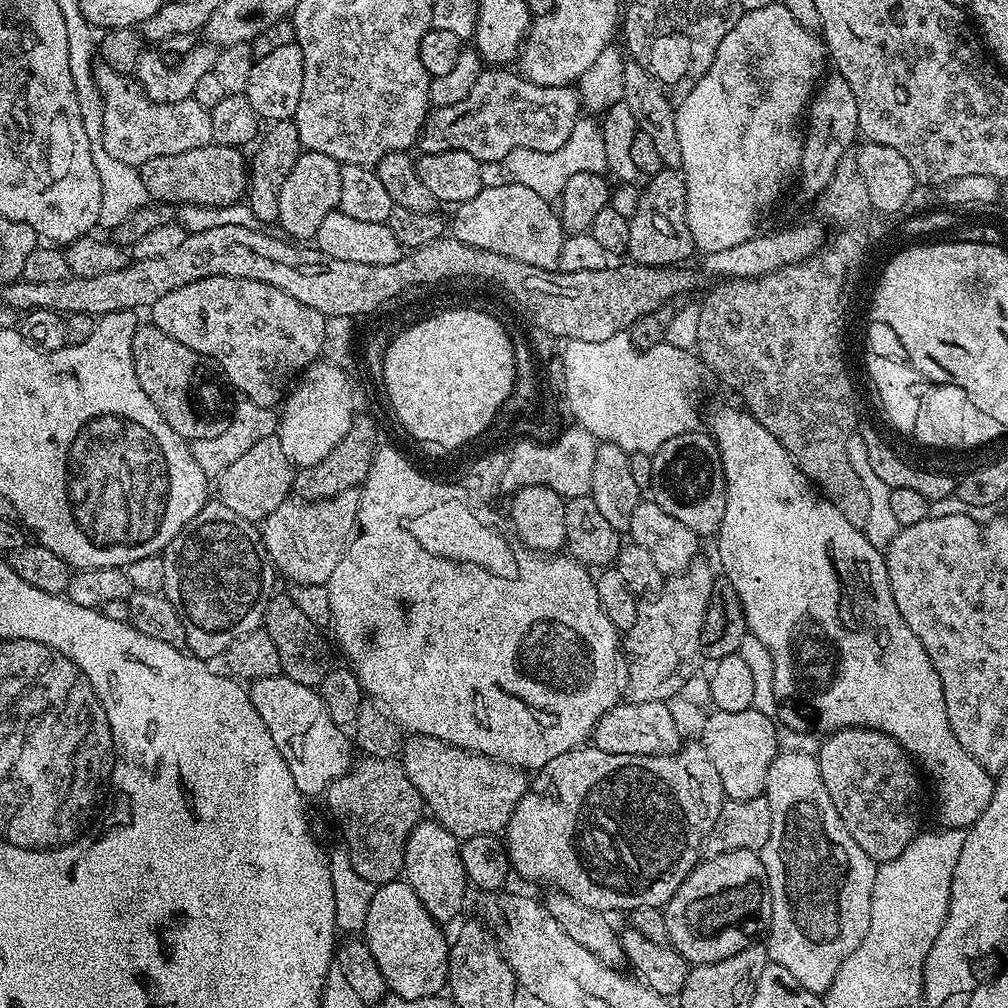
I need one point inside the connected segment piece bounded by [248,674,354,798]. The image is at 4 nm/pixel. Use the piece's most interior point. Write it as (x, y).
(316, 750)

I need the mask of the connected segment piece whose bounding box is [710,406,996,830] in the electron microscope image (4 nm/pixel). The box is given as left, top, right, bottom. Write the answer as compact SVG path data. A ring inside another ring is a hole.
M735 406L736 408L720 408L712 416L712 428L710 427L710 435L716 441L717 446L720 447L720 457L722 458L722 468L724 470L724 477L728 483L728 493L726 494L726 514L722 514L722 526L720 531L714 537L716 543L716 552L720 555L720 564L724 567L722 572L723 579L729 580L734 586L734 590L738 590L738 598L742 602L742 610L746 614L746 622L748 623L748 630L751 635L758 638L758 642L762 642L762 646L766 646L766 650L770 650L770 658L772 659L772 693L776 696L780 705L778 708L778 716L781 721L785 720L790 727L799 729L801 726L812 726L808 724L817 724L821 728L819 731L824 734L831 734L839 732L841 728L873 728L879 732L885 732L890 738L894 738L902 747L905 752L912 757L913 761L932 779L932 784L936 787L936 812L940 815L940 824L946 828L962 828L969 829L974 822L978 822L978 818L982 818L982 810L986 810L986 806L990 806L990 798L994 794L996 785L994 783L993 773L986 771L978 762L974 762L974 758L970 758L970 754L966 754L966 750L962 750L962 742L958 742L958 738L954 738L954 730L950 730L950 718L946 714L946 698L942 694L942 682L938 678L938 670L934 670L934 662L930 662L930 654L926 654L926 646L922 646L922 642L918 642L918 638L914 634L914 630L910 630L910 626L906 626L906 622L902 618L902 614L898 614L898 602L894 602L894 594L890 586L890 578L888 577L888 567L884 561L884 552L871 544L863 531L855 528L845 519L845 515L832 506L831 502L821 494L814 487L811 480L806 478L806 474L802 474L802 470L798 465L792 461L790 454L782 446L782 442L778 442L778 438L774 438L774 434L770 434L770 430L766 430L766 426L762 426L762 422L758 422L752 416L751 412L745 410L743 407Z

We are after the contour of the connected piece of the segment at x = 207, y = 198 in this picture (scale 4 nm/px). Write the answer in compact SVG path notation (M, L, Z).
M213 142L206 146L198 146L198 150L150 158L139 165L142 186L146 186L149 201L158 204L197 204L215 208L239 204L245 199L250 173L250 164L244 154L239 148Z

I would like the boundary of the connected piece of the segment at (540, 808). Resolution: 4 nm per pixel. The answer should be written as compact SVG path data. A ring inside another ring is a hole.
M700 742L685 743L680 751L670 756L606 754L606 750L598 750L595 746L571 748L566 754L558 754L558 758L550 758L550 762L546 762L546 766L539 769L535 776L530 784L531 790L520 799L507 828L502 833L513 873L517 877L520 875L524 880L537 880L540 884L548 884L544 886L565 892L570 898L574 898L574 902L590 906L605 914L613 914L612 912L616 911L628 914L638 906L663 908L701 859L704 836L710 830L710 826L714 826L714 818L718 818L726 799L722 790L722 778L718 778L718 770L714 770L714 762L710 762L710 754L706 754L703 743Z

